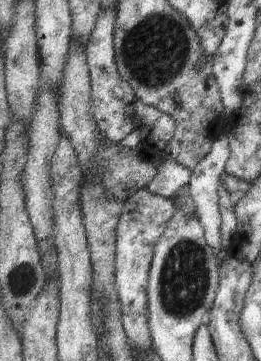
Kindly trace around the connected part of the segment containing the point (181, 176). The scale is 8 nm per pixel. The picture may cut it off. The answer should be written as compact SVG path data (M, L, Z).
M162 156L162 164L156 168L156 176L146 184L145 191L154 196L172 199L172 196L183 188L190 178L191 171L180 166L169 156Z

